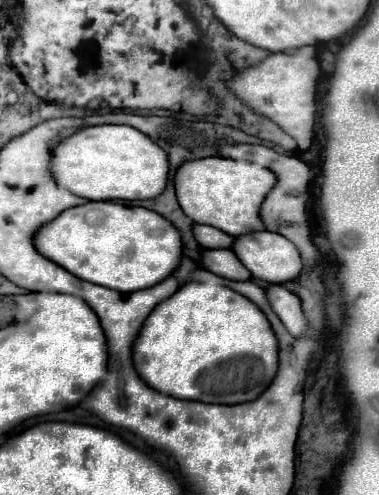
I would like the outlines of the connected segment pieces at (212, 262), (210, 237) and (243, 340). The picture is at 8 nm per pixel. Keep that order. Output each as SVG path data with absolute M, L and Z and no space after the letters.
M203 250L201 266L229 280L249 280L251 272L237 260L231 250Z
M193 224L193 236L203 248L231 248L233 236L213 228L213 226L203 226L203 224Z
M185 282L173 296L157 304L133 342L133 366L153 390L209 404L241 404L255 400L277 372L277 338L265 314L245 296L219 284Z

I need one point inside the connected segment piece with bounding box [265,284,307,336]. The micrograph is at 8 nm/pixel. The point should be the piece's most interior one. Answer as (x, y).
(285, 304)

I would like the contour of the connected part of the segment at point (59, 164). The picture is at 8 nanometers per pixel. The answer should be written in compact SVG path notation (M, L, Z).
M103 124L85 126L75 134L63 138L53 148L49 170L61 190L69 190L85 200L149 200L165 190L169 164L165 160L165 152L161 152L161 148L151 144L151 140L147 136L141 136L141 132L137 132L135 128Z

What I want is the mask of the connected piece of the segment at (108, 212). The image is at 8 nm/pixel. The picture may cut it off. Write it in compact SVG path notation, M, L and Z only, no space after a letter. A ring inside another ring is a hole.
M85 202L81 206L67 208L35 232L33 244L37 246L37 252L41 256L53 260L73 276L119 292L135 292L159 284L161 280L165 280L165 276L175 272L181 260L181 236L169 220L153 210L123 206L117 202Z

